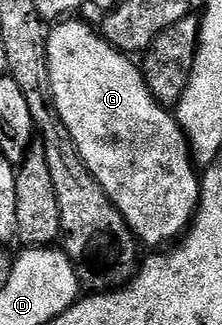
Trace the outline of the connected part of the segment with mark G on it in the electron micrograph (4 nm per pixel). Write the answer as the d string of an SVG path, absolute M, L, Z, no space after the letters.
M66 18L55 23L51 27L54 29L51 32L49 29L45 37L46 80L52 111L82 167L102 188L120 220L122 216L123 222L138 235L139 242L147 244L150 250L173 245L189 228L198 210L200 176L190 159L186 135L177 119L161 104L155 103L135 61L133 64L130 61L133 59L105 44L95 31L93 33L84 21L78 19Z

